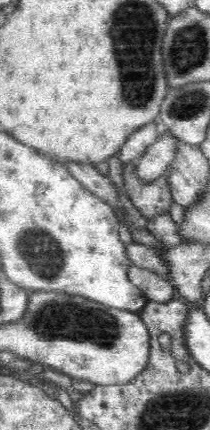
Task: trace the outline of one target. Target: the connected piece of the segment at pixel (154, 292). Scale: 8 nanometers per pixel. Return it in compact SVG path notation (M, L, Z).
M132 266L128 277L130 277L130 282L138 286L150 301L166 302L174 296L174 286L169 286L165 278L146 268Z

